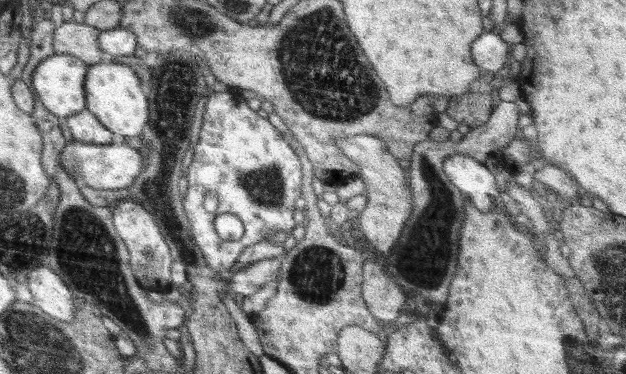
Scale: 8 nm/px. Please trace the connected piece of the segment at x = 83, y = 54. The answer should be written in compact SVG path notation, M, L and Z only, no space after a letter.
M74 20L55 27L53 49L56 54L71 54L88 65L100 63L104 51L98 46L100 29Z

